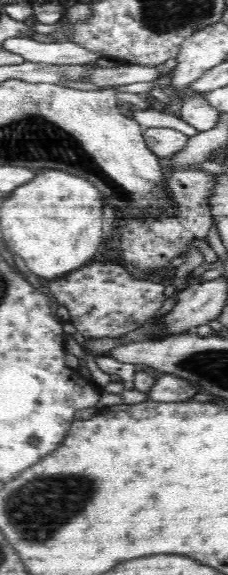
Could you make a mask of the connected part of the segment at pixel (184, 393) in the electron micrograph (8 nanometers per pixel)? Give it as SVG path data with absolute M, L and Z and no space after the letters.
M165 373L157 378L155 384L146 392L149 401L157 402L181 402L189 400L197 389L178 376Z

